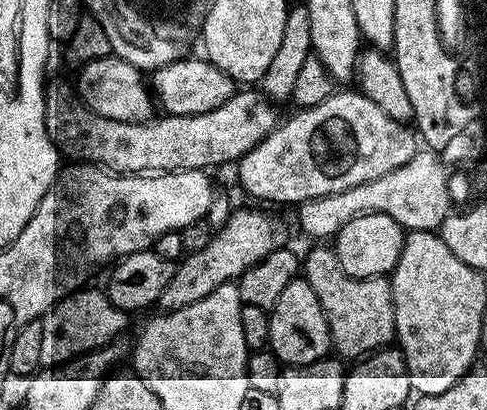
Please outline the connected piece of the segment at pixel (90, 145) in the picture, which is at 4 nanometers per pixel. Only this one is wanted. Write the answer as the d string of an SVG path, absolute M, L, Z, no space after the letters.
M48 88L46 95L47 134L60 154L64 158L75 157L71 159L94 163L120 175L176 173L178 169L207 171L210 165L235 163L253 151L253 147L270 135L277 124L276 106L259 91L236 91L229 100L221 103L221 107L201 115L159 115L148 122L96 117L92 109L78 100L67 101L63 89Z

